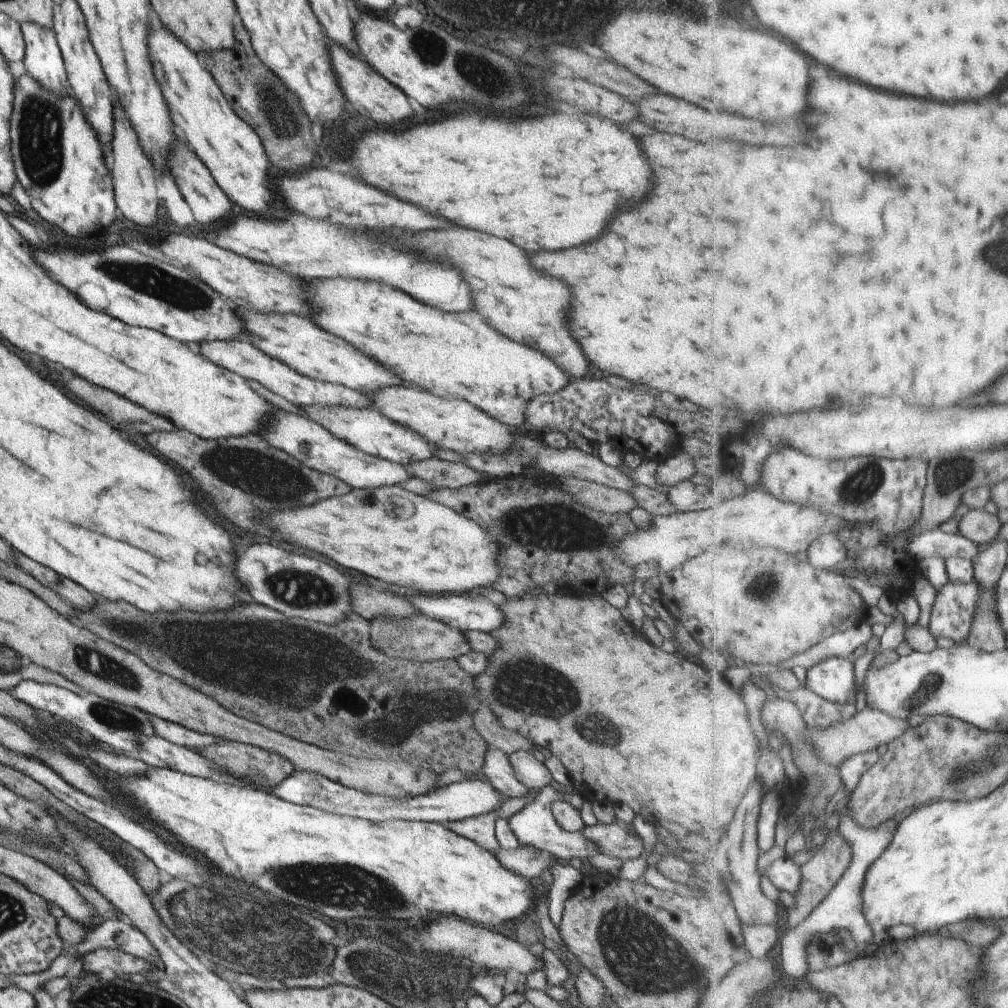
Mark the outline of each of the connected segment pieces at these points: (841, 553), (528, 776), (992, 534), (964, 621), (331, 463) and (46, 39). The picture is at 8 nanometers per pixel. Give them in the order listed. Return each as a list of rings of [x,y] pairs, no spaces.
[[[829,534],[817,538],[806,553],[809,564],[815,568],[835,570],[847,558],[847,546],[836,534]]]
[[[513,750],[506,756],[515,778],[531,791],[538,792],[552,778],[542,762],[537,761],[531,751]]]
[[[983,509],[965,513],[957,524],[958,533],[971,539],[975,544],[991,543],[1001,532],[1001,518]]]
[[[977,580],[967,584],[947,582],[945,588],[935,594],[928,629],[936,639],[950,638],[958,643],[967,643],[981,598]]]
[[[281,412],[277,420],[269,422],[269,430],[263,434],[263,438],[275,446],[299,460],[303,466],[319,471],[321,474],[327,474],[339,478],[341,482],[349,484],[352,489],[369,489],[383,486],[395,486],[405,482],[409,478],[409,472],[400,464],[392,463],[382,458],[377,458],[368,454],[363,454],[355,450],[353,446],[337,440],[331,436],[325,428],[321,428],[317,422],[307,420],[297,414],[287,414]]]
[[[35,22],[19,23],[24,42],[23,66],[41,88],[55,96],[70,94],[63,60],[52,28],[39,26]]]

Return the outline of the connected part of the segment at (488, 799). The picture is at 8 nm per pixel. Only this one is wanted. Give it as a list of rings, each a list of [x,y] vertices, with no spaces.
[[[297,771],[279,782],[277,786],[265,790],[267,794],[273,794],[285,802],[299,804],[299,806],[313,806],[323,812],[335,812],[335,814],[347,814],[347,816],[359,816],[367,818],[371,822],[385,822],[385,820],[409,820],[419,822],[435,822],[447,824],[449,821],[461,820],[467,817],[487,814],[500,808],[505,798],[491,786],[479,779],[469,779],[435,788],[427,794],[417,796],[405,796],[405,798],[389,798],[389,796],[377,796],[364,793],[342,784],[327,780],[321,774],[315,772]]]

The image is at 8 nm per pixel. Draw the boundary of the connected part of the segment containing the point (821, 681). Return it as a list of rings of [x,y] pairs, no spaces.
[[[841,656],[831,657],[806,671],[806,687],[817,696],[842,705],[856,704],[861,668],[853,661]]]

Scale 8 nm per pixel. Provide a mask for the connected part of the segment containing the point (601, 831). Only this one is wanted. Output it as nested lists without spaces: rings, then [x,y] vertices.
[[[617,822],[584,826],[581,834],[589,842],[593,842],[601,854],[611,856],[611,858],[619,858],[624,861],[636,859],[645,854],[645,846],[635,836],[636,834],[629,832]]]

